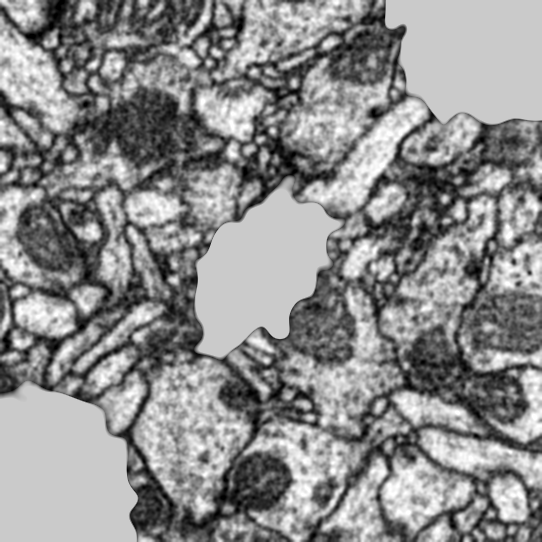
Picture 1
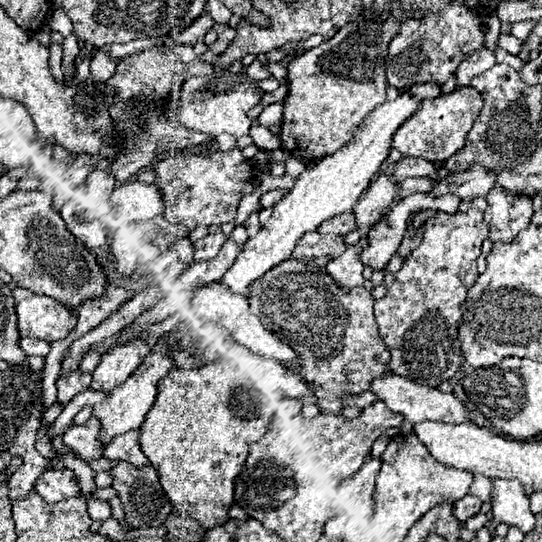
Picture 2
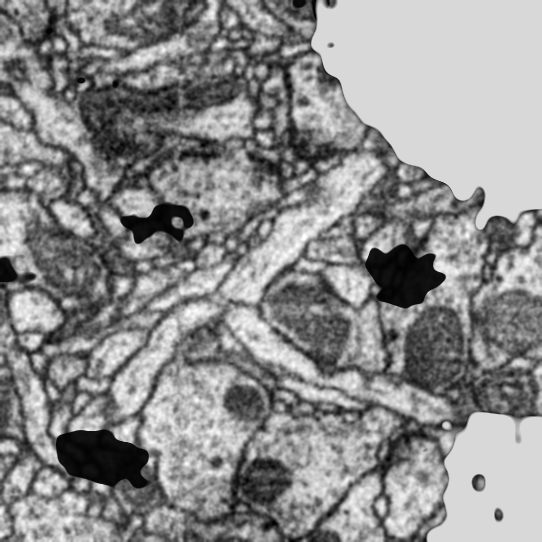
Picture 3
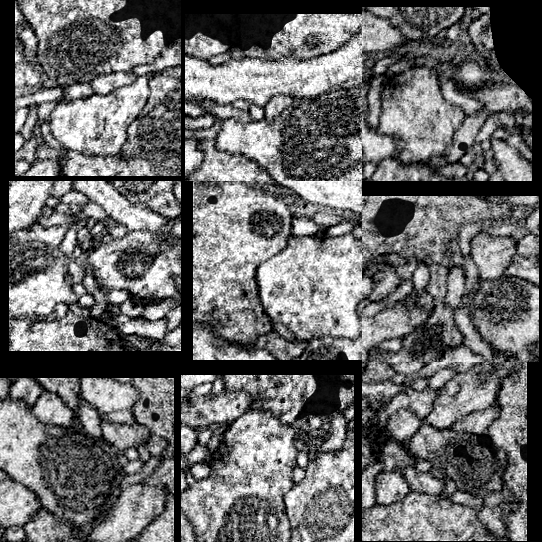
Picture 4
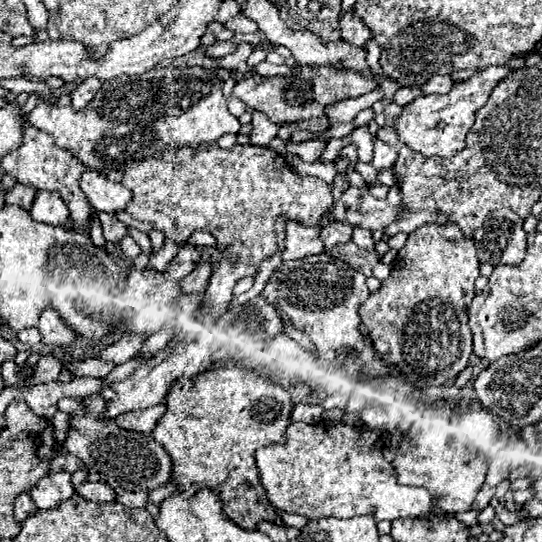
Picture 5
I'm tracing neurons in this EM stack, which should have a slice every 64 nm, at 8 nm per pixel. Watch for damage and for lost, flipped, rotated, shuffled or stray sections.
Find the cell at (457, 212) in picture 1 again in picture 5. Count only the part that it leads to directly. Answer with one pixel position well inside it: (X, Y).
(364, 239)

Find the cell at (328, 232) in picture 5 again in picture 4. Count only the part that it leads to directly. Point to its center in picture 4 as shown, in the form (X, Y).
(531, 246)

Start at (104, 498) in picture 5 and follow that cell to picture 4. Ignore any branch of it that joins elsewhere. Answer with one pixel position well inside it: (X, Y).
(423, 483)

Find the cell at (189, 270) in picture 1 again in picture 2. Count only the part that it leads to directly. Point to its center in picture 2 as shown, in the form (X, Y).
(183, 248)

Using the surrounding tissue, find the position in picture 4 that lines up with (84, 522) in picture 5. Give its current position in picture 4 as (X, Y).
(422, 518)

